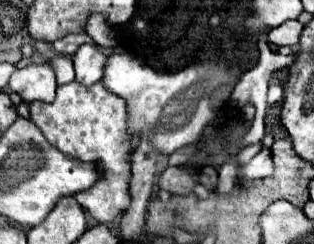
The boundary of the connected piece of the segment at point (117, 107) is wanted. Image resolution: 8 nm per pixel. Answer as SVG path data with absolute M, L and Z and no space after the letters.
M72 80L70 84L58 86L56 100L50 104L32 102L30 120L40 128L46 140L60 152L70 154L82 162L90 162L98 168L98 180L90 190L74 194L76 202L90 212L100 224L120 222L130 206L130 178L132 178L132 136L128 132L128 110L126 102L112 94L102 80L90 88Z

